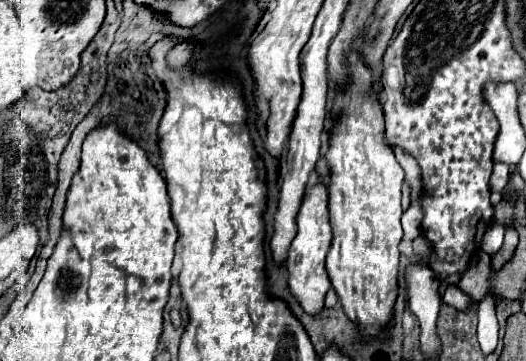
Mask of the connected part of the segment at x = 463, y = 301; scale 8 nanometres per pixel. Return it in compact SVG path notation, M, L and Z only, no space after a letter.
M455 285L447 287L445 297L443 297L443 303L451 305L451 307L455 307L455 309L459 309L459 311L469 311L471 305L473 305L473 303L469 301L469 297L467 297L465 293L461 293Z

